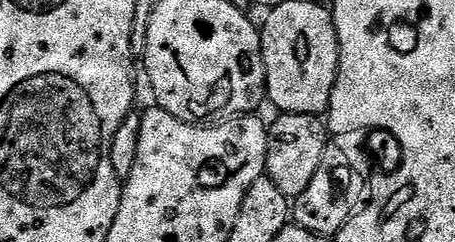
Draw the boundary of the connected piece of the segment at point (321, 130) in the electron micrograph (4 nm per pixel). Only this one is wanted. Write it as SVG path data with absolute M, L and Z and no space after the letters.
M289 115L278 116L279 120L267 128L267 170L266 174L285 193L289 201L294 201L309 181L313 181L313 173L317 173L317 165L321 165L321 157L325 157L325 149L329 142L328 124L317 115Z

